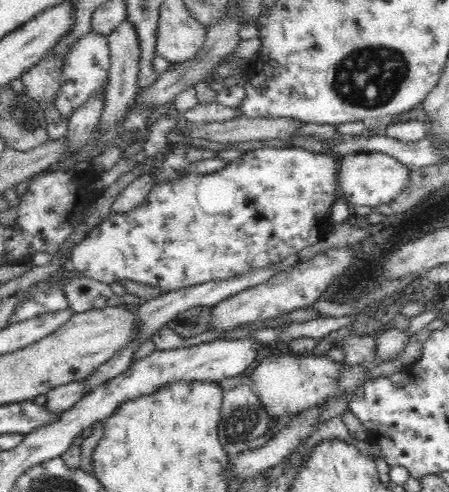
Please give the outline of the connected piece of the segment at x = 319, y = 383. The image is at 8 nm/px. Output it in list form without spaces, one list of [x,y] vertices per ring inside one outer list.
[[[265,351],[265,357],[259,360],[254,372],[245,381],[258,395],[262,407],[274,421],[280,417],[300,413],[316,404],[324,404],[328,398],[338,394],[339,376],[343,374],[345,365],[347,364],[336,363],[325,355],[321,357],[313,354],[276,356],[270,353],[270,356],[266,356]]]

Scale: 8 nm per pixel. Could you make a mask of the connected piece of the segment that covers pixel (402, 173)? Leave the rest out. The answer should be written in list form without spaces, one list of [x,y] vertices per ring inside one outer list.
[[[353,153],[340,157],[340,170],[337,172],[339,194],[348,204],[360,204],[376,208],[388,204],[398,196],[408,184],[410,171],[398,160],[380,153]]]

